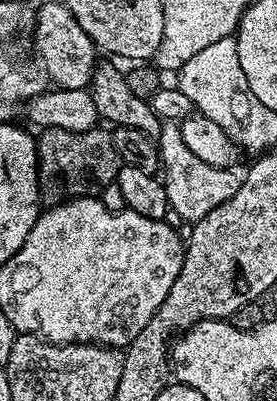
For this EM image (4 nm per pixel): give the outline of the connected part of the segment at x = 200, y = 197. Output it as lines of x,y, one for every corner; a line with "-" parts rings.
167,123
159,130
157,138
159,160
161,162
161,180
167,192
167,203
172,214
176,213
186,223
196,223
209,215
218,205
237,195
240,178
230,169
209,167
202,159
197,159
181,135
179,125

